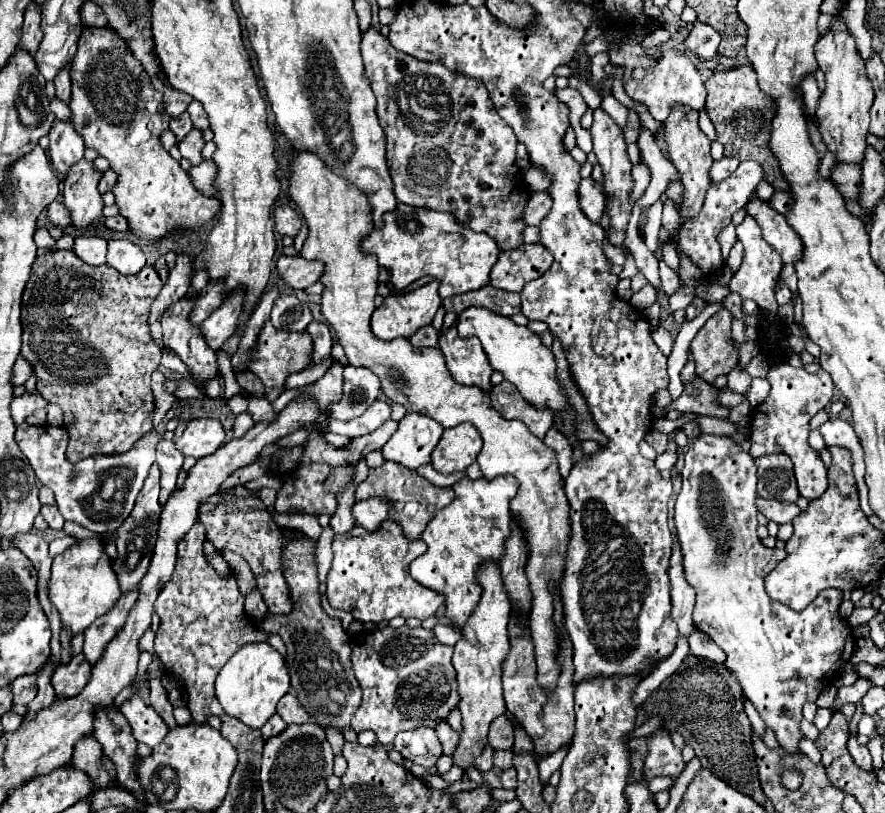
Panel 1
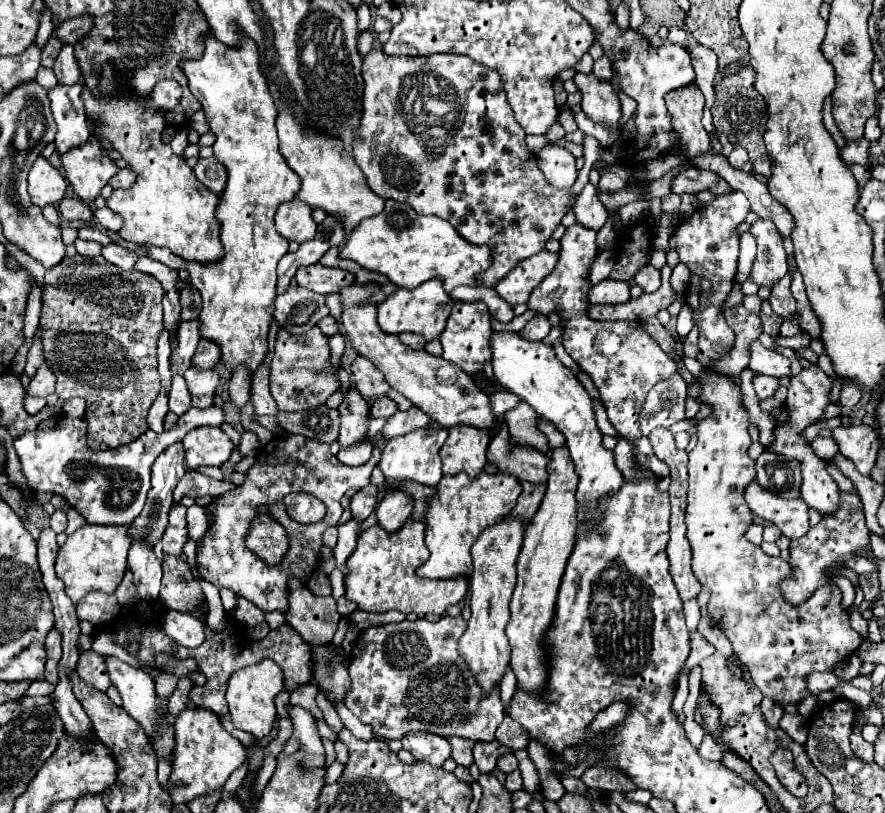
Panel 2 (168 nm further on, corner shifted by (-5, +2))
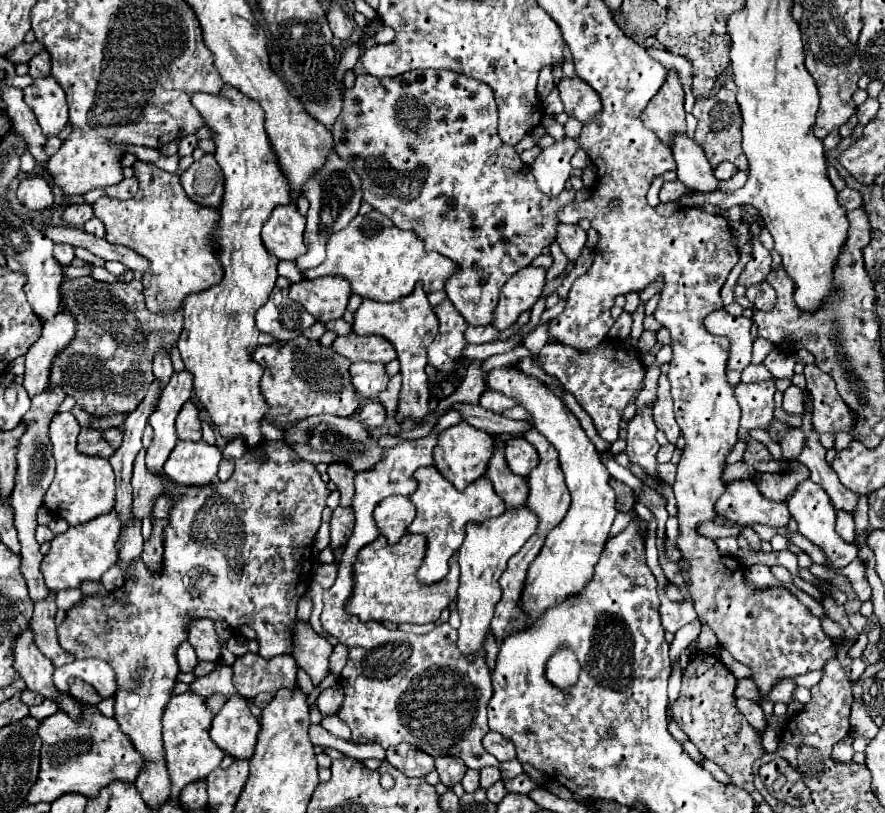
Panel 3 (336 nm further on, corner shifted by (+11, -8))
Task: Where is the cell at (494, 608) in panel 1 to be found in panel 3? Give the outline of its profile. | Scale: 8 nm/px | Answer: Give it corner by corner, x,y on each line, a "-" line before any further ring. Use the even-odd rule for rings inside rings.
520,506
516,510
506,510
498,518
484,520
482,524
468,524
466,526
466,538
460,546
460,586
458,586
458,598
456,608
462,620
462,626
458,628
458,648
462,656
468,660
474,660
474,656
484,650
486,634
490,630
490,622
494,616
494,606
502,596
498,578
506,568
506,562
512,554
516,554
522,544
532,536
536,530
536,516
528,510
528,506

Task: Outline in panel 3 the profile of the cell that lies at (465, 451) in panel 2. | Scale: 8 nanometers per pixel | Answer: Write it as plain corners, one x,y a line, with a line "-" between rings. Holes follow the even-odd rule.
460,422
438,436
438,444
434,448
434,466
458,488
464,490
470,482
480,478
486,472
488,460
494,452
494,440
488,432
480,432
466,422

